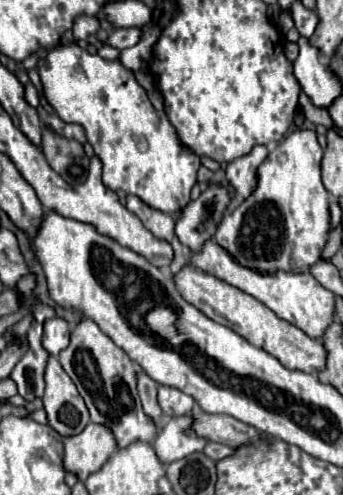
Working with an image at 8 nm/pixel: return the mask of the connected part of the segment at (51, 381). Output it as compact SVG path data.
M49 357L45 381L47 389L43 395L43 409L47 413L49 425L61 437L79 435L91 421L89 409L85 407L85 401L79 395L75 383L55 357Z

